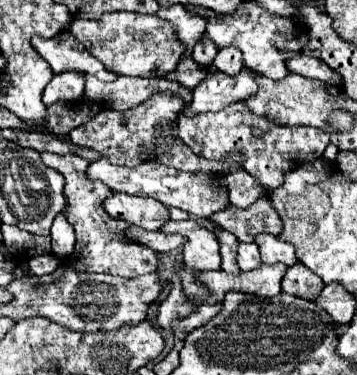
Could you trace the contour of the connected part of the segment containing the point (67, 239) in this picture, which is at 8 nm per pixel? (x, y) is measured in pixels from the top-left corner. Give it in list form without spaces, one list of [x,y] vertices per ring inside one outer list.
[[[64,211],[60,215],[56,215],[54,223],[52,223],[52,253],[58,257],[58,259],[64,259],[68,255],[72,255],[74,251],[74,231],[72,231],[72,225],[68,223]]]

